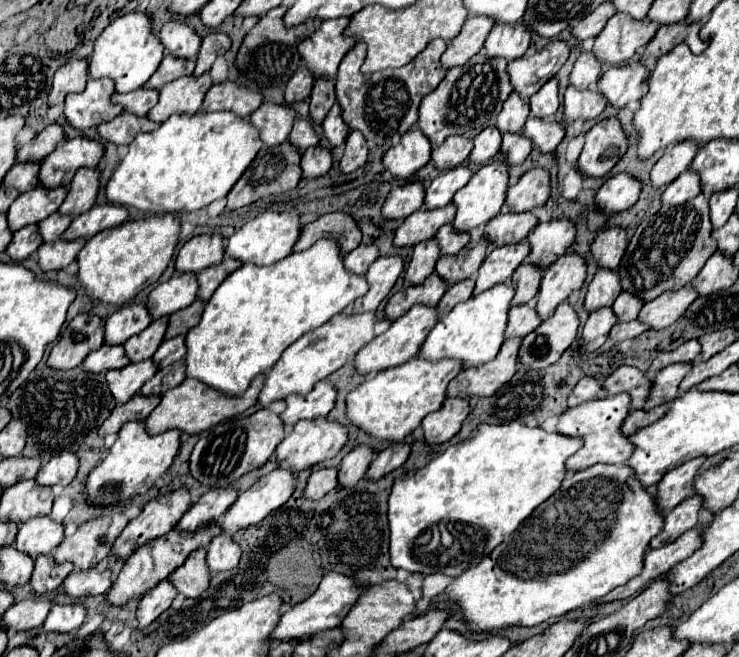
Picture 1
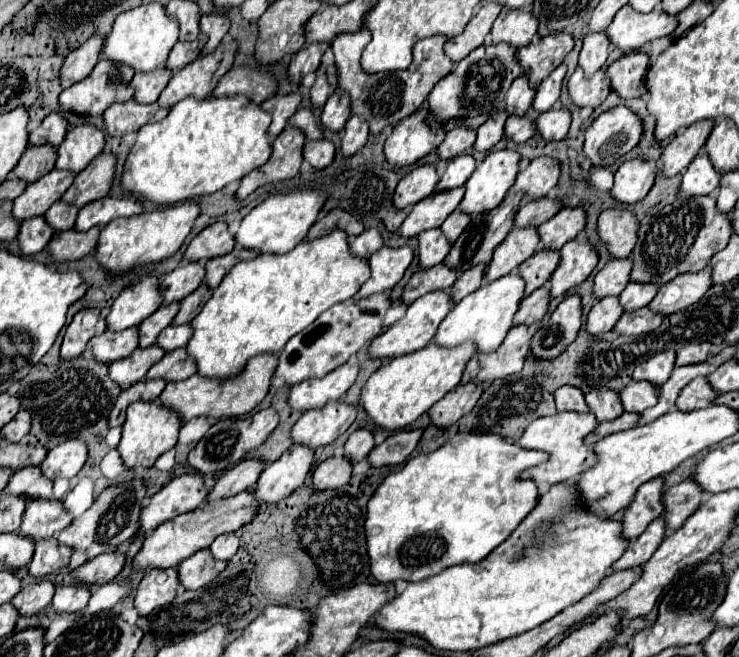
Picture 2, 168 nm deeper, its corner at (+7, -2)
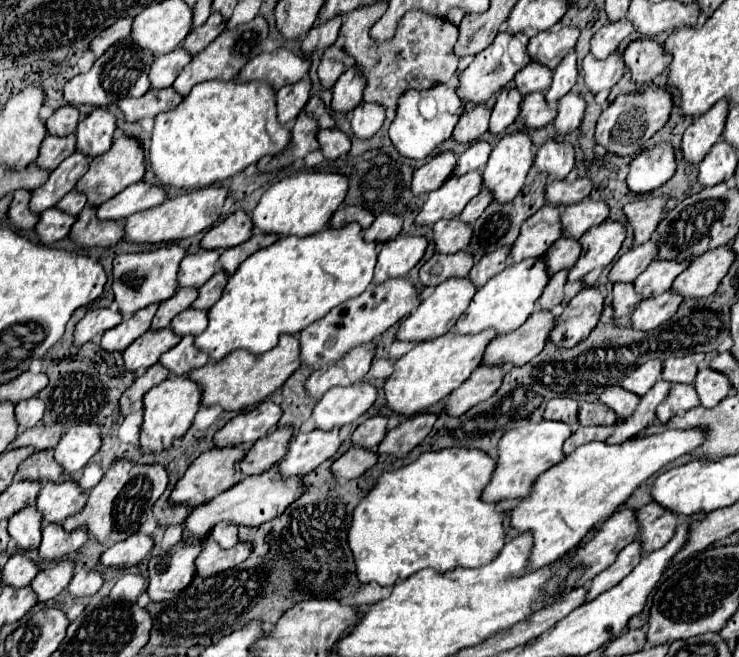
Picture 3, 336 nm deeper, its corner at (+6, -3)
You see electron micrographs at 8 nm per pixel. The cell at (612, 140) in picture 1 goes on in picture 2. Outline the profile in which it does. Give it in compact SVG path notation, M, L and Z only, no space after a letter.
M619 105L601 113L587 127L583 153L593 165L613 165L639 143L641 133L641 119L631 109Z

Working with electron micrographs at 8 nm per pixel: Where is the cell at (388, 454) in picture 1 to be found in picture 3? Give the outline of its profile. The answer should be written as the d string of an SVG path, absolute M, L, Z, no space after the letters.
M422 412L404 420L400 426L388 430L384 440L378 446L378 454L392 454L392 456L406 456L416 444L420 444L436 422L436 414Z

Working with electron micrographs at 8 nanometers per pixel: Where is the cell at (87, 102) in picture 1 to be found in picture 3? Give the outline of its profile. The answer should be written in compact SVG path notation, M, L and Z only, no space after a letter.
M130 38L120 40L116 46L110 46L92 66L90 72L78 74L64 86L64 100L72 106L92 104L92 106L108 106L126 96L144 96L150 90L150 64L154 64L152 52L138 48Z

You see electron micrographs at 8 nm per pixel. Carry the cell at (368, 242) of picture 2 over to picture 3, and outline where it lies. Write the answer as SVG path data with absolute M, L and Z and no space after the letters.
M382 212L374 224L364 230L364 240L366 242L376 242L376 244L384 244L388 240L392 240L394 236L398 236L402 230L402 218L396 216L396 214L388 214L388 212Z

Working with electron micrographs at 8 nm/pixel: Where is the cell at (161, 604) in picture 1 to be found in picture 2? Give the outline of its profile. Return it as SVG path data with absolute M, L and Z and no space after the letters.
M177 567L171 569L151 569L139 583L135 595L135 609L141 617L147 617L151 611L169 605L175 599L177 589Z

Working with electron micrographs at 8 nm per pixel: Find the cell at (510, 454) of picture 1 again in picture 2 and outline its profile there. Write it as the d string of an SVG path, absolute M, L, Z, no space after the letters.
M457 433L433 453L413 457L401 471L389 473L367 503L367 551L371 557L371 573L377 581L389 583L397 579L421 581L437 575L445 567L461 563L477 563L485 559L511 531L535 509L539 489L533 479L523 479L523 471L545 463L549 455L509 443L501 435Z

